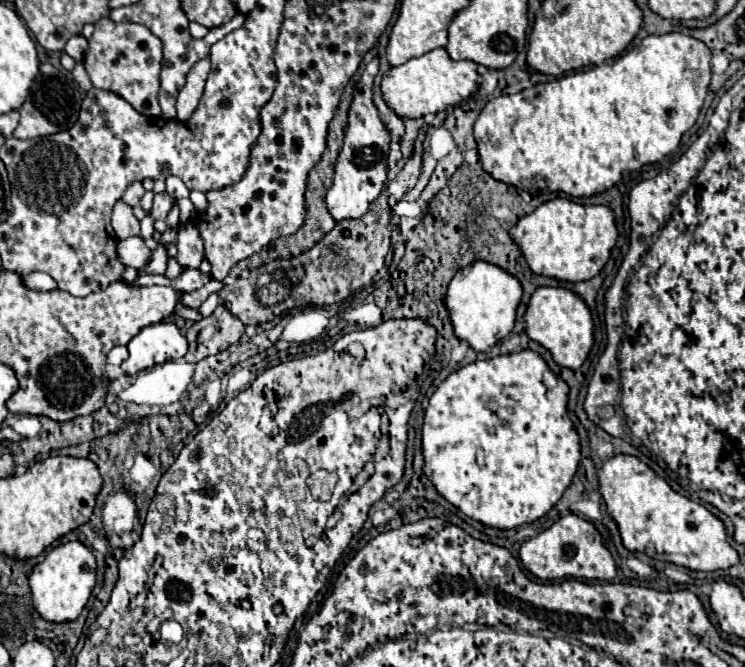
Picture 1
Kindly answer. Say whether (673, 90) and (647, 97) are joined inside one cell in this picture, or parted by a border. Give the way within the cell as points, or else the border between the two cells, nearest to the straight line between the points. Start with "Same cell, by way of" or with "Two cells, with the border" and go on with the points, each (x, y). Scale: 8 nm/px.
Same cell, by way of (661, 98)

